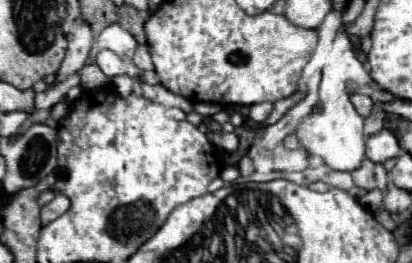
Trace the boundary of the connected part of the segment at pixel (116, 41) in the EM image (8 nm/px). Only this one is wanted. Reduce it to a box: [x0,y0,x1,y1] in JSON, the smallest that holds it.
[95,25,137,59]

